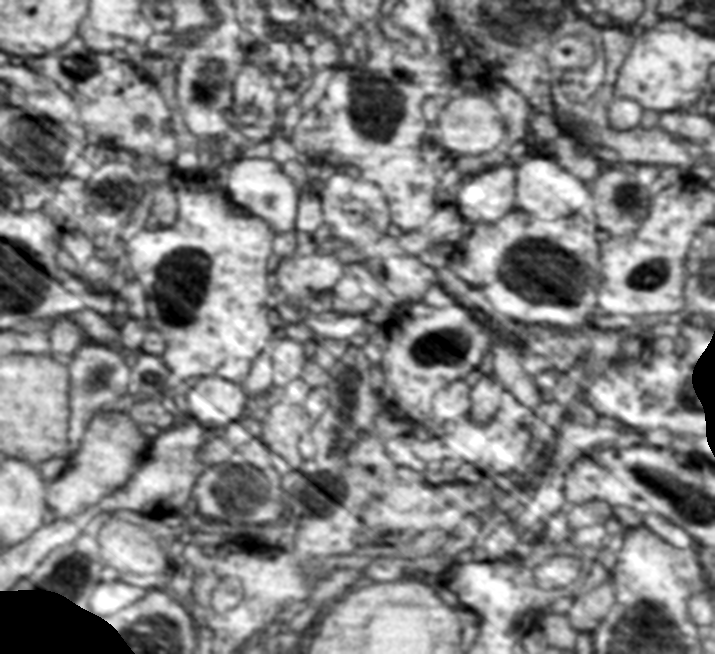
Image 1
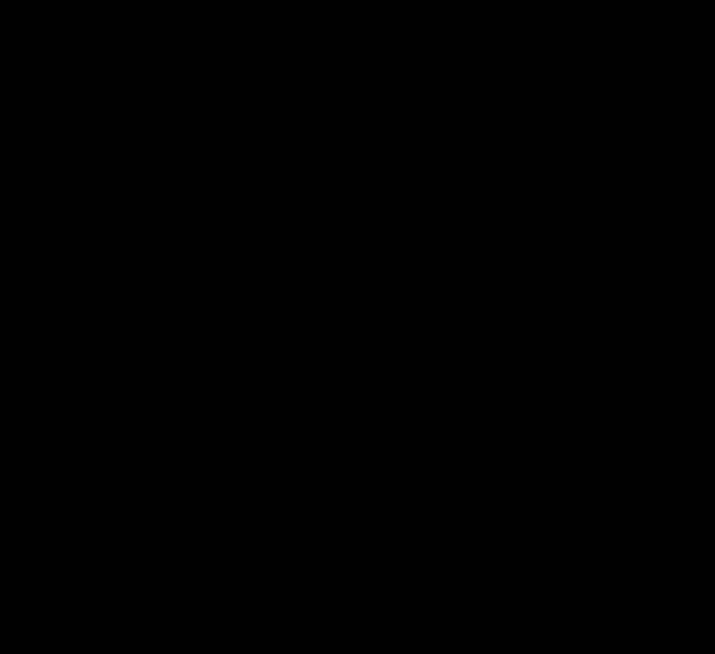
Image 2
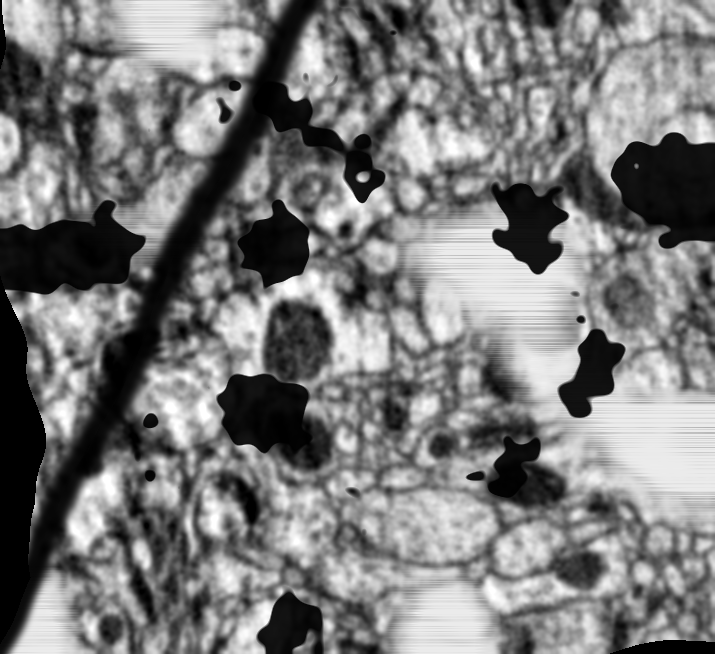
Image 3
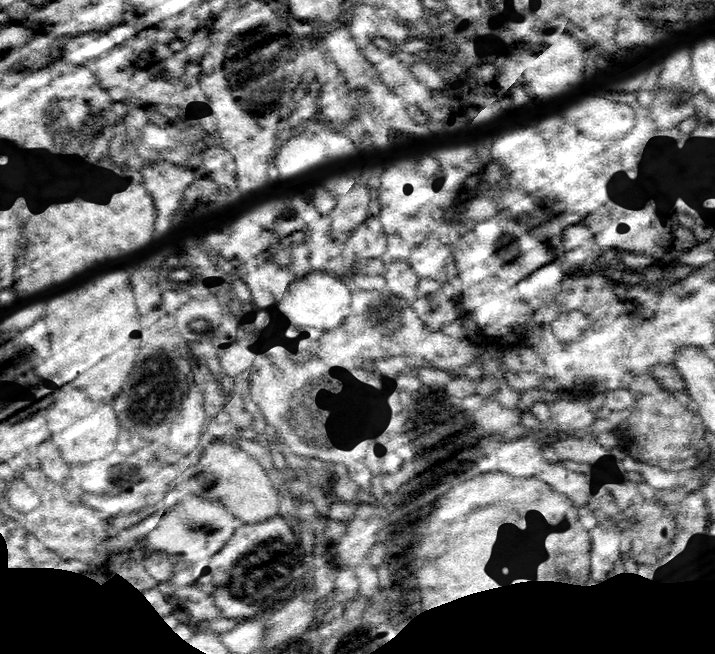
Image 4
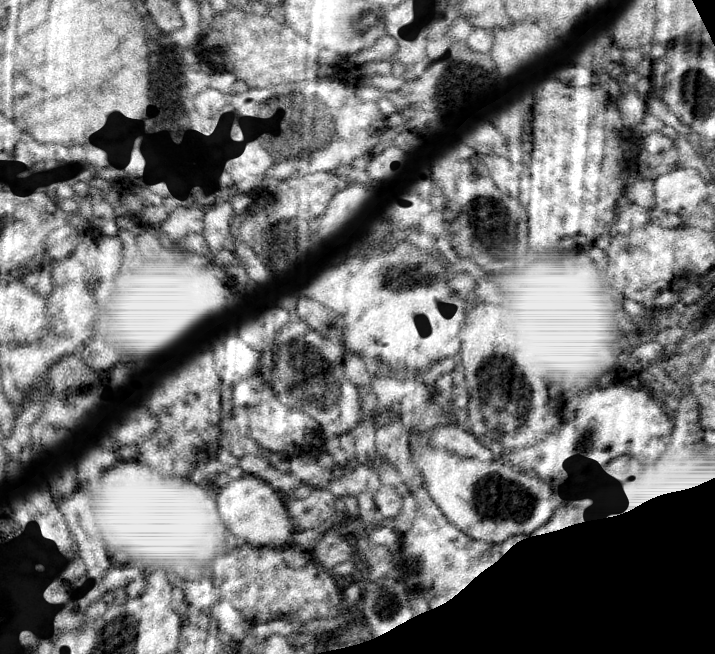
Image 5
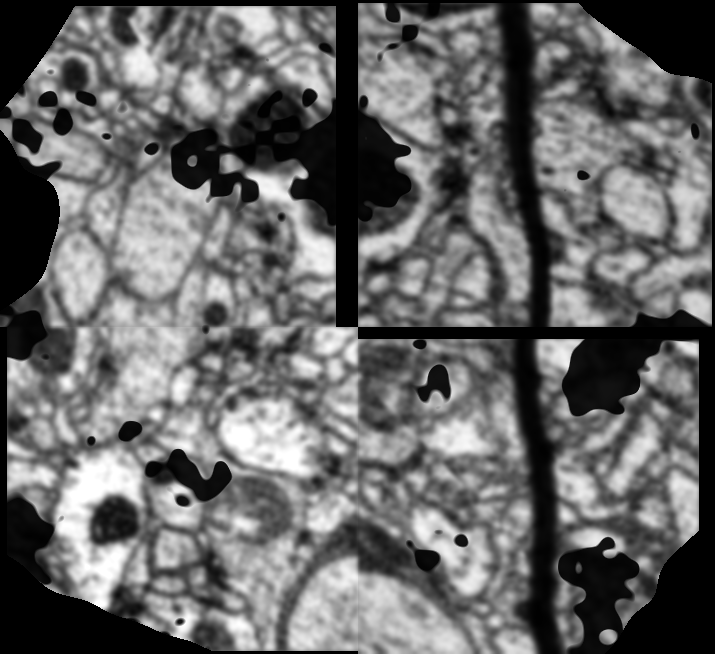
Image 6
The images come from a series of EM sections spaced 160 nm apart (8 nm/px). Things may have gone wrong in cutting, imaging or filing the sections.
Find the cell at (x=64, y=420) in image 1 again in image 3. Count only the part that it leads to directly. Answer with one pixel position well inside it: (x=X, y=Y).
(x=437, y=525)

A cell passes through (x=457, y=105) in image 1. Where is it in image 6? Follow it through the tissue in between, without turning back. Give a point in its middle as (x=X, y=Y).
(x=636, y=204)

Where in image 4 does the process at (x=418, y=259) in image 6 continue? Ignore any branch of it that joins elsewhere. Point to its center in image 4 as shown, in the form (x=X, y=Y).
(x=370, y=242)

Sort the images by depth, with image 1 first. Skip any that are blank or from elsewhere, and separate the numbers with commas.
1, 4, 5, 3, 6

